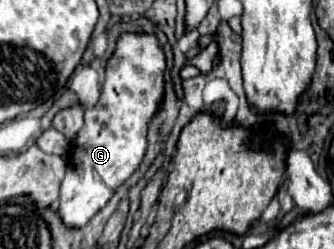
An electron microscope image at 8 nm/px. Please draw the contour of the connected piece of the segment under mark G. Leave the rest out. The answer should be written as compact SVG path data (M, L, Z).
M126 33L120 37L118 47L108 61L106 81L102 85L102 97L94 109L86 109L84 113L84 129L74 137L68 155L66 177L60 185L60 205L58 215L68 227L84 227L114 195L114 191L138 169L144 153L146 153L146 127L150 117L156 113L162 95L164 95L164 69L166 61L158 47L158 39L154 35L132 35Z

